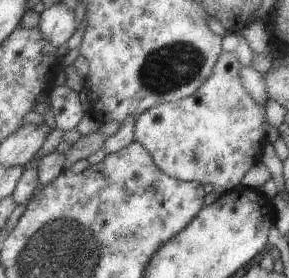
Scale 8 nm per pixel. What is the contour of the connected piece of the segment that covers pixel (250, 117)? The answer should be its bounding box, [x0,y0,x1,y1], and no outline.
[134,53,267,194]

